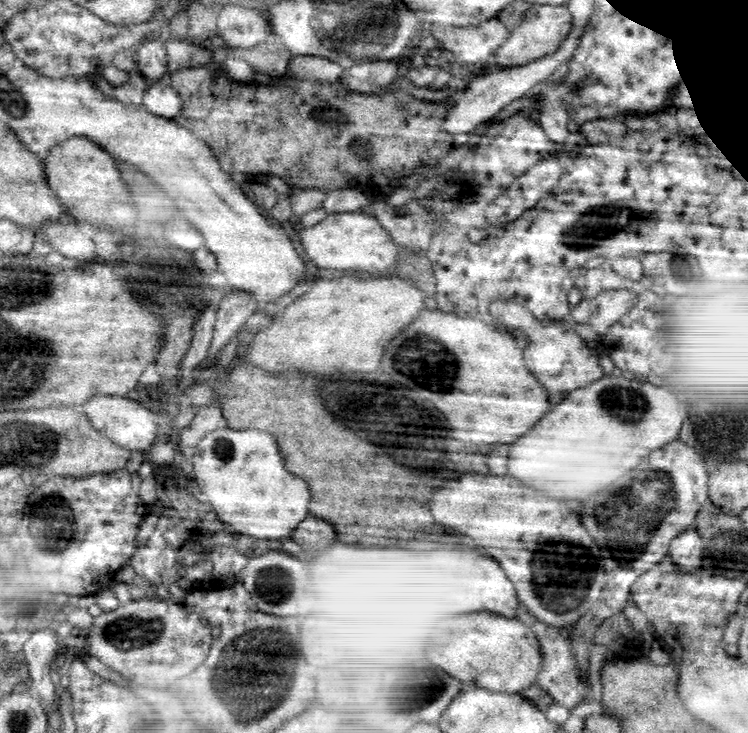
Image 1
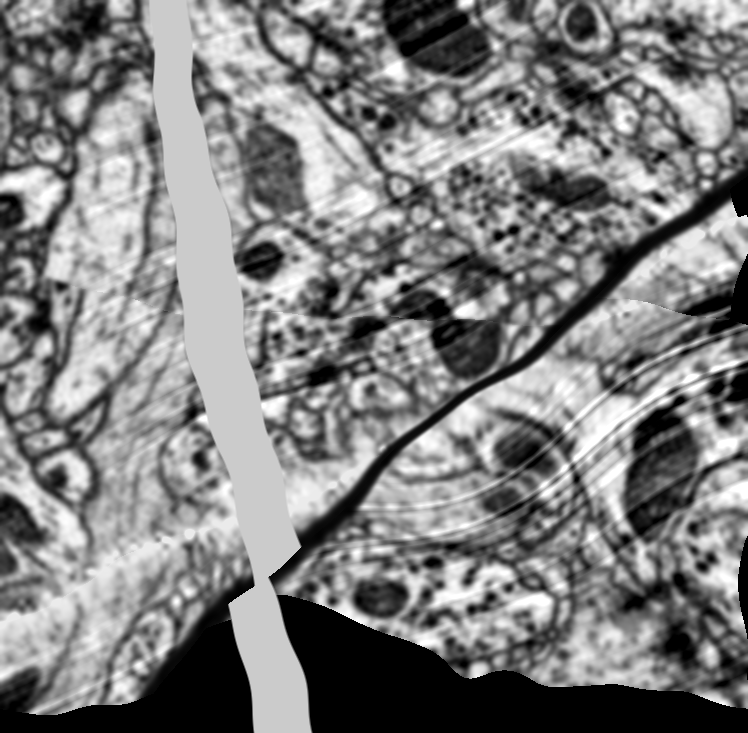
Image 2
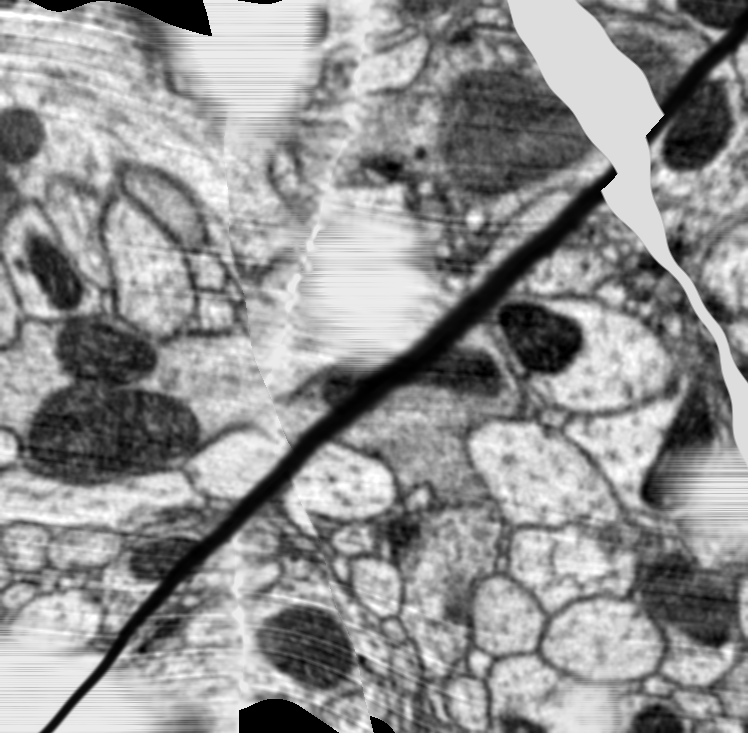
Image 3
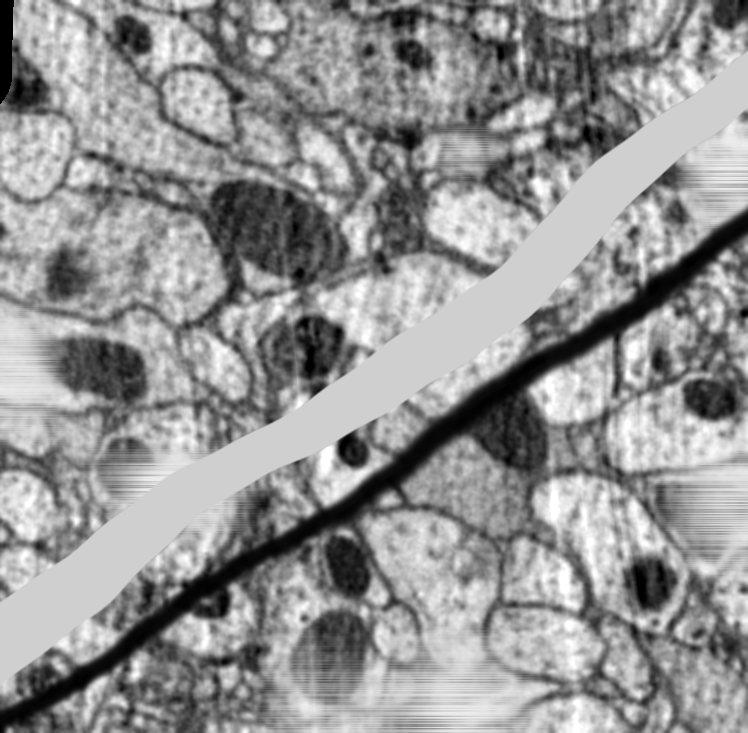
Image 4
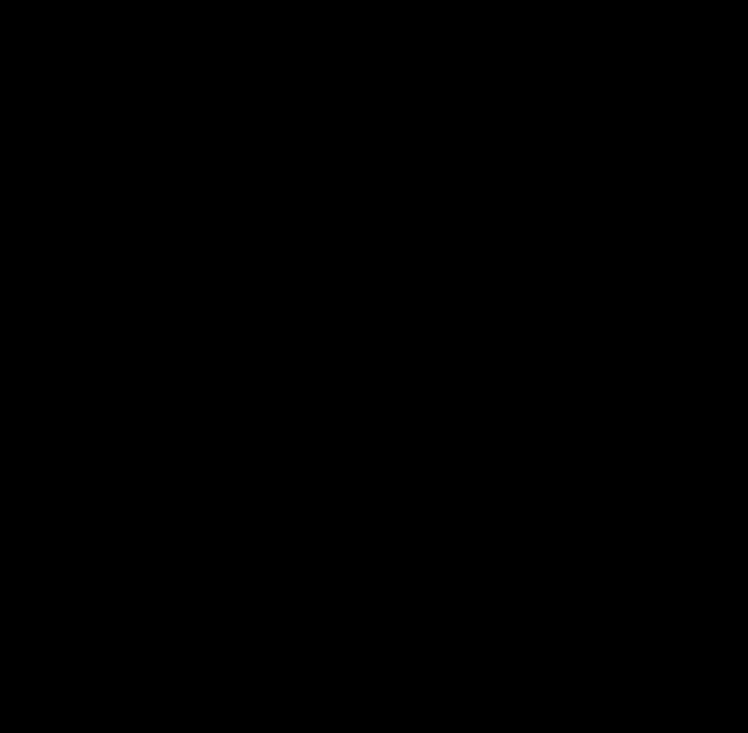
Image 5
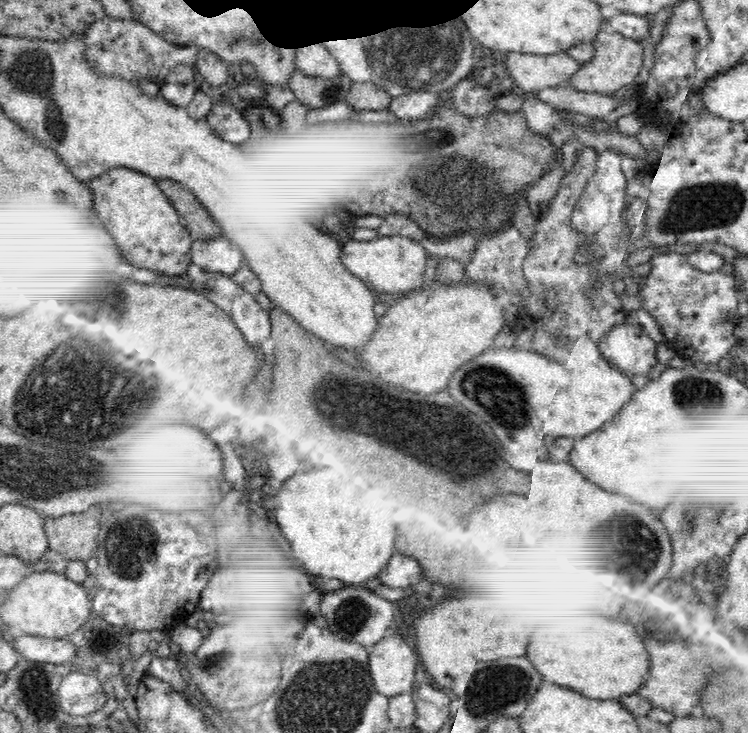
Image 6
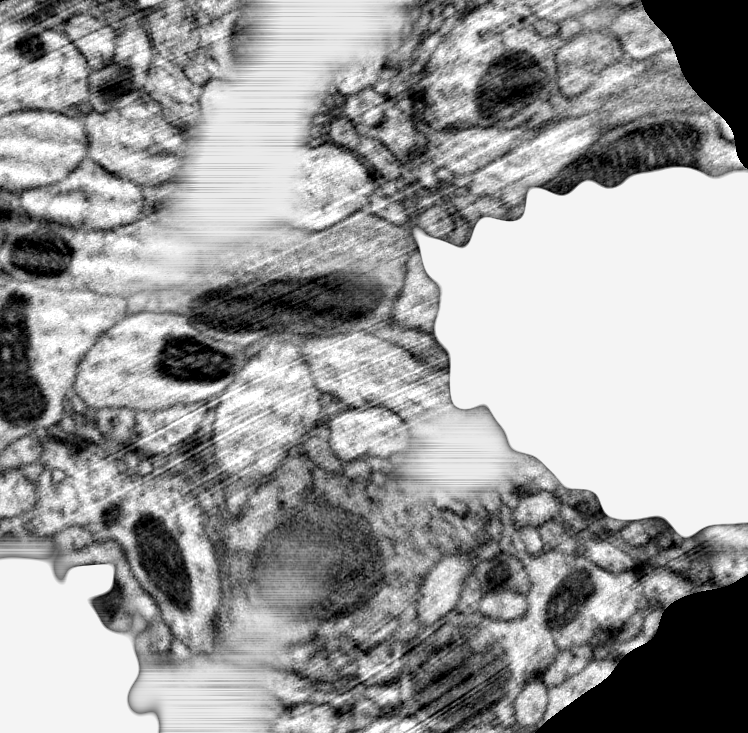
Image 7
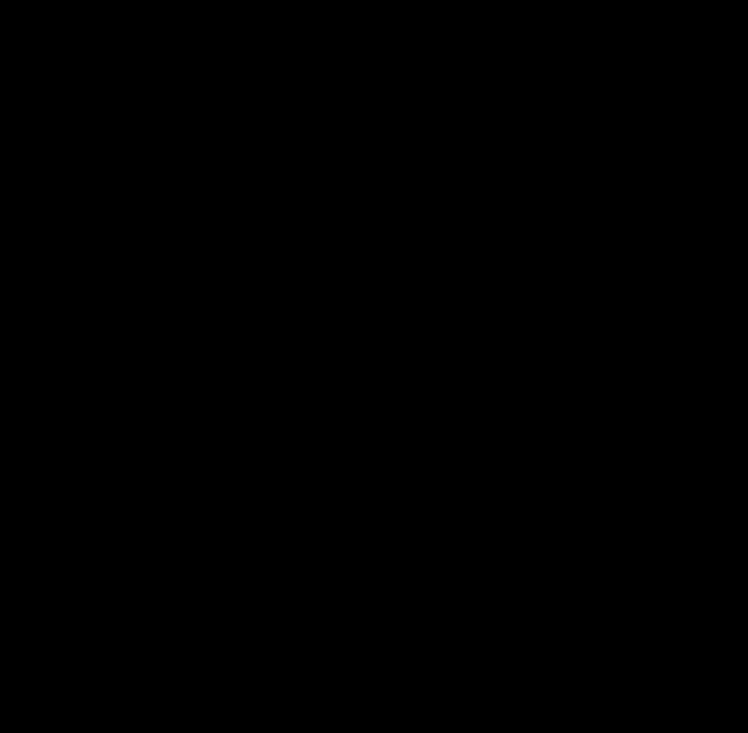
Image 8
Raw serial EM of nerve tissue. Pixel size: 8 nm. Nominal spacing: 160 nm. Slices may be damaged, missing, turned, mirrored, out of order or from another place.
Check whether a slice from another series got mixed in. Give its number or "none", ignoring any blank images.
2

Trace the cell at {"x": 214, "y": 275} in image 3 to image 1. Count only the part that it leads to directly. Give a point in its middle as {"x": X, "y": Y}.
{"x": 179, "y": 231}

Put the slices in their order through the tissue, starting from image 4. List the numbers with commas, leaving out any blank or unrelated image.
4, 1, 6, 7, 3

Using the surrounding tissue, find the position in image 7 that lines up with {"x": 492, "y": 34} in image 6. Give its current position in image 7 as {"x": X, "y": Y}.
{"x": 386, "y": 725}

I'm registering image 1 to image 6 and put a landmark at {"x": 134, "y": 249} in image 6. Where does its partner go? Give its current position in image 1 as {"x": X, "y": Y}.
{"x": 80, "y": 226}

